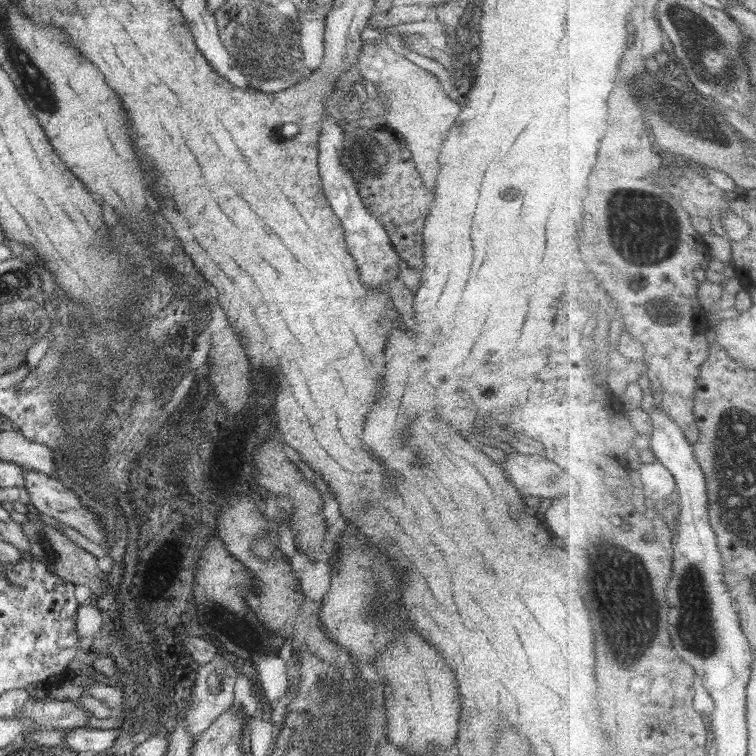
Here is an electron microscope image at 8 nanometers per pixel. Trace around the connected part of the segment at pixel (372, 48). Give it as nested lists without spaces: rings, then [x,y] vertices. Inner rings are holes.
[[[371,41],[363,45],[357,58],[357,67],[362,78],[372,82],[381,94],[385,94],[385,103],[383,104],[381,114],[382,118],[384,118],[384,126],[392,132],[399,133],[406,140],[407,147],[410,149],[424,186],[428,190],[433,190],[436,186],[440,167],[438,160],[439,150],[447,137],[448,131],[454,126],[454,122],[457,121],[463,107],[462,101],[452,100],[432,72],[426,71],[406,59],[388,41],[383,41],[380,44],[376,41]]]

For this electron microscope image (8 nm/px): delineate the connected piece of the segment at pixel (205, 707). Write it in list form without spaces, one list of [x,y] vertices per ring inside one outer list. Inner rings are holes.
[[[216,658],[199,665],[196,671],[195,687],[193,687],[191,701],[187,706],[185,716],[186,730],[191,734],[194,743],[200,735],[215,721],[215,718],[226,712],[234,704],[234,682],[238,678],[236,663],[223,658]]]

